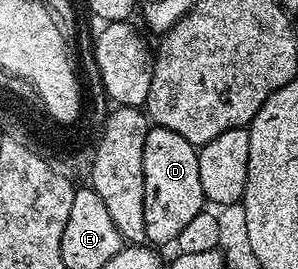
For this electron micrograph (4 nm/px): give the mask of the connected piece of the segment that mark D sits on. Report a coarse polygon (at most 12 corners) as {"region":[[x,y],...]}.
{"region":[[152,126],[142,148],[146,239],[175,243],[206,206],[197,147]]}

